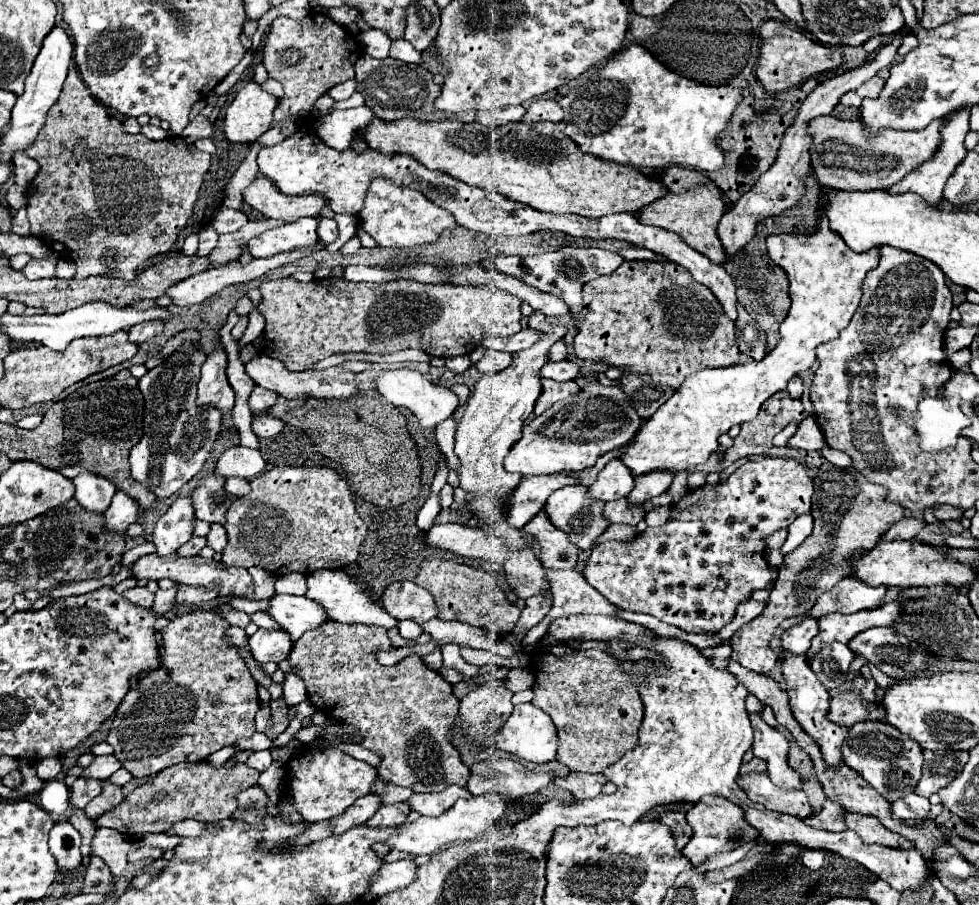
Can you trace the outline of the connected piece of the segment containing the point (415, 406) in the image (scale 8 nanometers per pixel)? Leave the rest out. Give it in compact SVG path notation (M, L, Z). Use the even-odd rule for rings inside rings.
M407 368L383 370L383 372L375 374L373 384L375 384L375 390L381 396L385 396L393 406L409 408L417 416L417 420L423 428L431 428L431 430L437 428L437 424L447 420L453 414L453 410L457 408L457 396L449 388L431 384L421 372L415 372L415 370L407 370Z

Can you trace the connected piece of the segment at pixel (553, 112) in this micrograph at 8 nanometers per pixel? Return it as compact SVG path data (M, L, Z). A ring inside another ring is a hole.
M533 100L527 108L527 114L523 116L521 122L541 122L541 120L549 120L549 122L561 122L565 118L563 108L555 102L555 100Z

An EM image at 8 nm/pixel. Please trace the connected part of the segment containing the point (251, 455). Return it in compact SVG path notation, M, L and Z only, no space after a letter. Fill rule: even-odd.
M231 446L217 458L213 472L217 474L217 478L223 480L227 478L253 480L255 474L263 472L263 468L265 468L265 460L259 450L245 446Z

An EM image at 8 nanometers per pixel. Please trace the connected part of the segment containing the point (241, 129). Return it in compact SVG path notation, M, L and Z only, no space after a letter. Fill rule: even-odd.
M247 82L225 112L225 134L231 142L255 142L269 130L277 98L257 82Z

